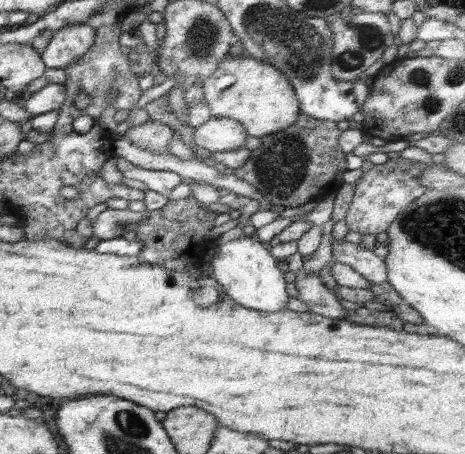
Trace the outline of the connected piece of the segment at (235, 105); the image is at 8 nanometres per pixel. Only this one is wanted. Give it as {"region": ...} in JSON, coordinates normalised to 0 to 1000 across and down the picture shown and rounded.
{"region":[[[484,123],[449,174],[437,178],[434,211],[456,260],[492,260],[518,271],[529,295],[566,304],[626,282],[645,256],[645,222],[634,192],[602,152],[540,123]]]}

